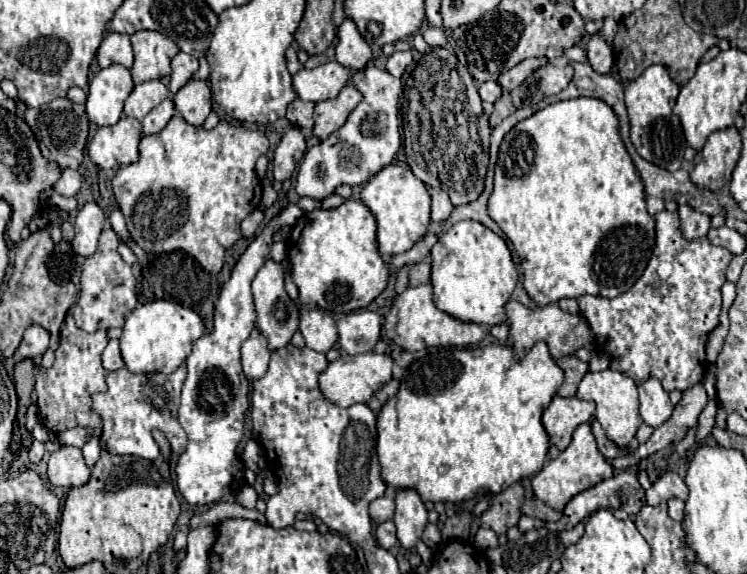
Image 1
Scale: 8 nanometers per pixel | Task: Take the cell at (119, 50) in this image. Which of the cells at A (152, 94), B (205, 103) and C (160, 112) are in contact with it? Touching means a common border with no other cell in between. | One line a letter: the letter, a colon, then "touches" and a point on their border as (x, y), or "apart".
A: apart
B: apart
C: apart

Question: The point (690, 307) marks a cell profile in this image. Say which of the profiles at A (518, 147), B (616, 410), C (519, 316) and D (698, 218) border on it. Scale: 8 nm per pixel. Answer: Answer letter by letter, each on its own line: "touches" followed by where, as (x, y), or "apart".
A: touches (637, 279)
B: touches (624, 373)
C: touches (589, 328)
D: touches (683, 233)

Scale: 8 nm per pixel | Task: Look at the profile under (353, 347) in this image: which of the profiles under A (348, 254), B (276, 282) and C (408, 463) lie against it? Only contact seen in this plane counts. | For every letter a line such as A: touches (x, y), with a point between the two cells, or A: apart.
A: touches (351, 312)
B: apart
C: apart

